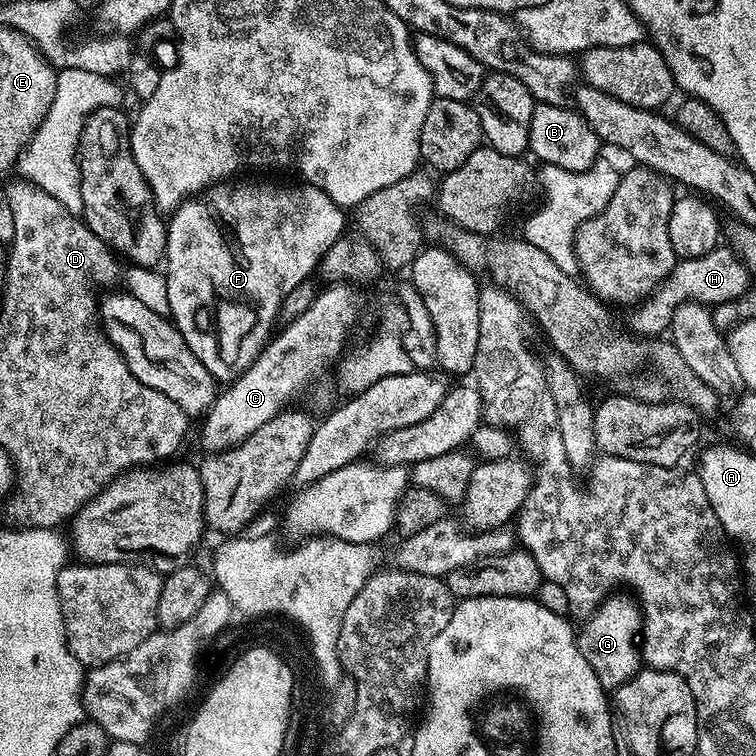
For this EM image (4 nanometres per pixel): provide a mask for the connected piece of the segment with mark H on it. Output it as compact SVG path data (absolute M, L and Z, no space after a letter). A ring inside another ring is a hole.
M718 246L710 250L710 254L702 254L702 258L677 262L659 288L633 311L637 312L632 316L632 330L650 338L659 337L669 331L674 312L683 304L725 304L741 296L749 287L750 277L743 262L732 253L731 248Z

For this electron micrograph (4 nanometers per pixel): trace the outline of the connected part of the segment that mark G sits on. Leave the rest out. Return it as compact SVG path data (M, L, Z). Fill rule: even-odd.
M613 594L599 604L596 611L583 621L584 624L576 632L576 645L590 662L590 670L594 670L598 682L605 692L612 694L621 688L630 678L634 678L642 667L642 652L632 639L642 632L642 613L639 605L626 594Z

